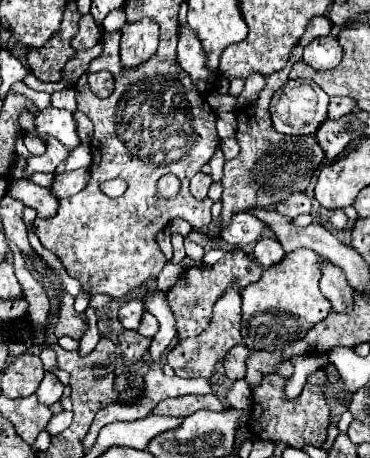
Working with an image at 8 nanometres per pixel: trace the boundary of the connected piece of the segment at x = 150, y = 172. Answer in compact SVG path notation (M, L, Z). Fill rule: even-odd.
M162 19L162 39L160 39L162 45L158 47L156 55L148 63L142 63L140 67L136 67L132 71L124 71L120 65L120 57L118 57L120 33L104 33L102 55L92 59L88 71L76 83L78 111L86 113L88 119L94 123L94 135L92 135L94 139L90 141L90 149L92 149L90 179L88 179L88 185L80 193L60 199L58 211L54 217L48 217L48 219L38 217L32 223L32 231L36 233L36 237L40 239L40 243L46 249L50 249L52 253L56 253L60 257L66 271L74 279L78 279L82 283L84 291L90 295L108 293L114 299L122 299L124 295L138 289L142 283L156 279L158 273L162 271L162 267L166 265L164 253L158 247L156 235L172 219L182 217L194 229L202 229L212 223L212 219L210 219L212 199L208 199L208 197L204 201L194 199L188 191L188 183L190 183L192 175L196 175L200 171L200 167L212 159L212 155L220 143L216 127L214 127L216 115L212 115L212 109L208 107L204 95L200 95L196 91L196 85L192 85L190 79L174 79L180 73L180 63L176 59L176 43L178 43L176 31L178 31L178 19ZM96 71L110 71L116 77L116 87L114 87L112 95L108 95L106 99L96 97L88 85L88 75L96 73ZM166 173L174 173L182 181L182 189L174 199L162 199L156 193L156 181ZM118 177L128 183L128 189L124 191L124 195L110 199L108 195L102 193L100 185L104 181L118 179Z

